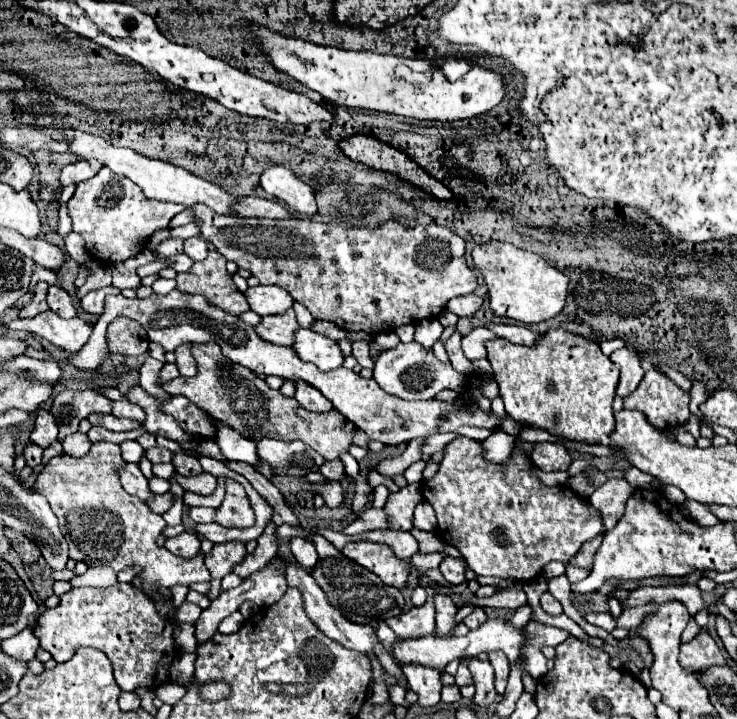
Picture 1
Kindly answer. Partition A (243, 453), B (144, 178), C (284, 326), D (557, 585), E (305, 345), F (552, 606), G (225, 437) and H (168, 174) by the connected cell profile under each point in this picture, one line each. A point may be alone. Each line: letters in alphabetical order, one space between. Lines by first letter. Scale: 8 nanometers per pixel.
A G
B H
C
D
E
F

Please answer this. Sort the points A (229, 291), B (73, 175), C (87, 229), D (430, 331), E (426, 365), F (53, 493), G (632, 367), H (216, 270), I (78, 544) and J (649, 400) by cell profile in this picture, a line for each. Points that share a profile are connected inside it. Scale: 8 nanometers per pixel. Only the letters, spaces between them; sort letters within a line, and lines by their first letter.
A H
B
C
D
E
F I
G
J

